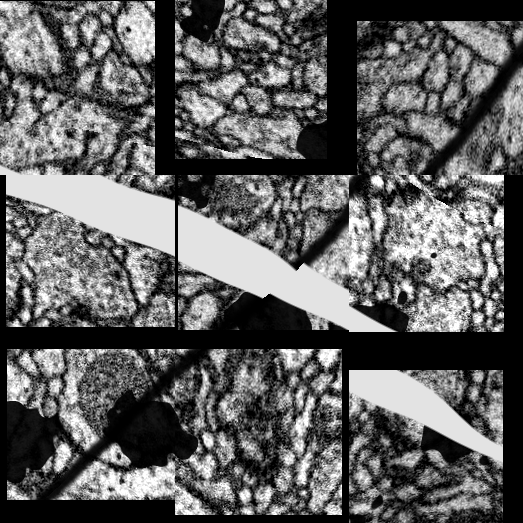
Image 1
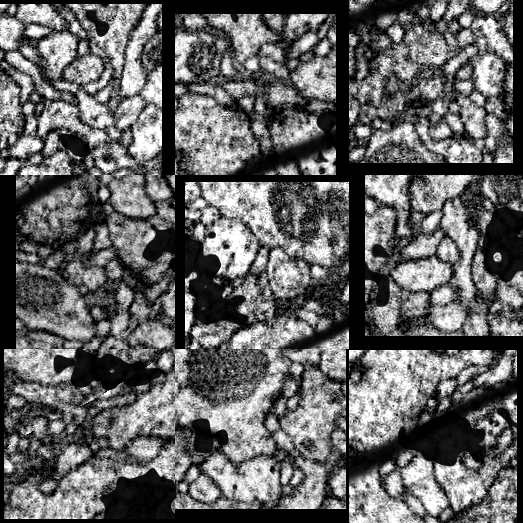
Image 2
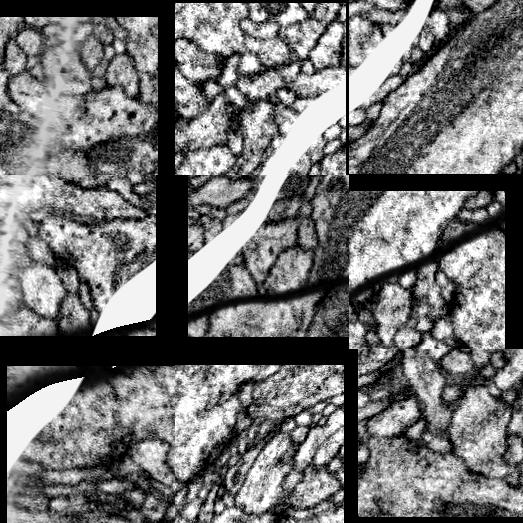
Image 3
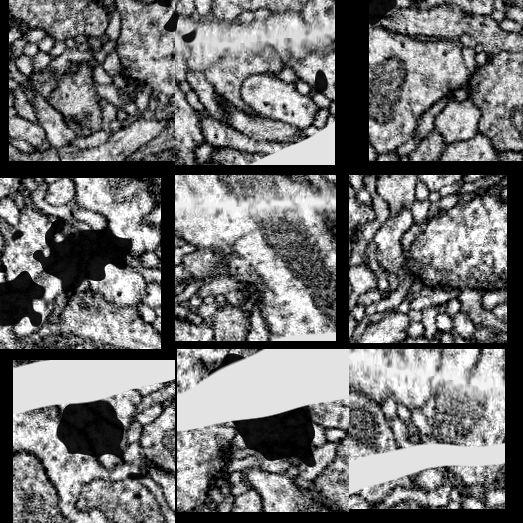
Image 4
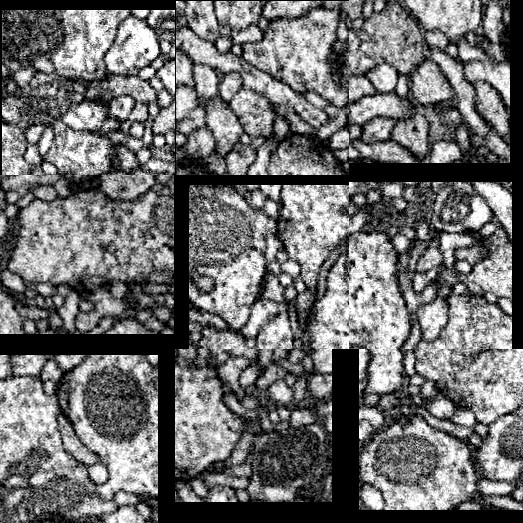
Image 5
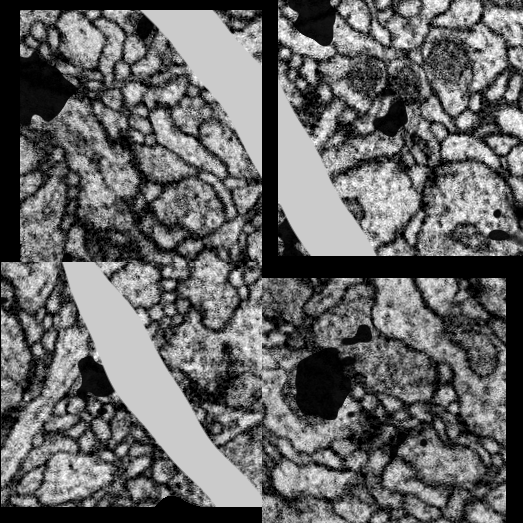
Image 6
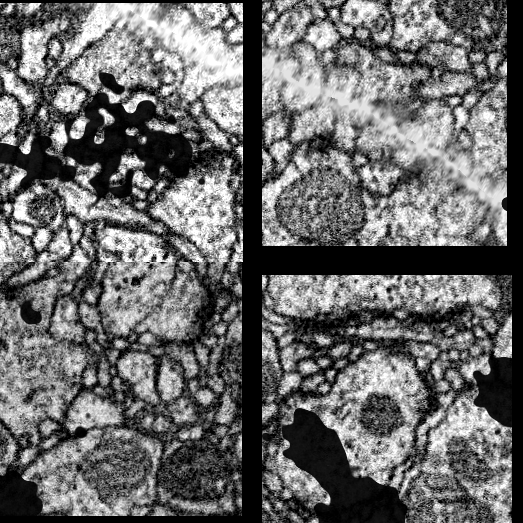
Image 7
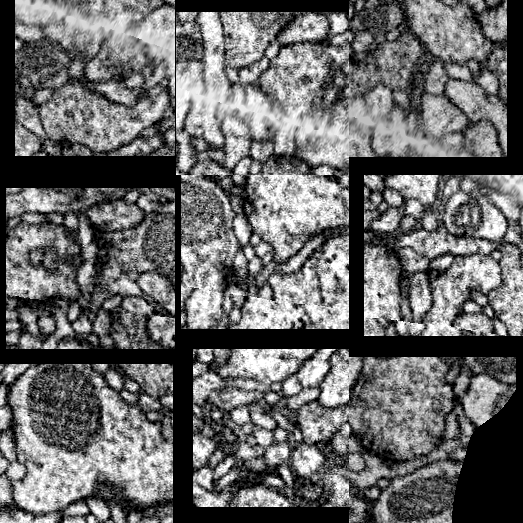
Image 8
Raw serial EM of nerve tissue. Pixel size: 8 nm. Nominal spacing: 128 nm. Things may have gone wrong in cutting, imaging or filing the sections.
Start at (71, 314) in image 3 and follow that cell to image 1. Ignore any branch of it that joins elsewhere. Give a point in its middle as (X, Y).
(320, 382)

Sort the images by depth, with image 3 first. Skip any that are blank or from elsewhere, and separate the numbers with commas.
3, 4, 6, 1, 2, 8, 5, 7

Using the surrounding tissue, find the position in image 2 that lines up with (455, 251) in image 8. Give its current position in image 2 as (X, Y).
(218, 98)

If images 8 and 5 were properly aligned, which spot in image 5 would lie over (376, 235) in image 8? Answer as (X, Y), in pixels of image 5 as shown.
(370, 231)

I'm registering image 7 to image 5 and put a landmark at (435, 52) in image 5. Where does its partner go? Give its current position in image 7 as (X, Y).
(62, 69)

